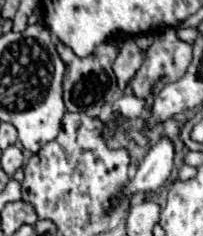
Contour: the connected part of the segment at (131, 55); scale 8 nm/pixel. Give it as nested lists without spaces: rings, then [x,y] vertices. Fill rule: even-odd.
[[[124,40],[114,60],[114,74],[118,78],[120,88],[128,86],[128,80],[136,74],[136,68],[140,68],[140,64],[142,64],[142,50],[136,46],[134,40]]]

